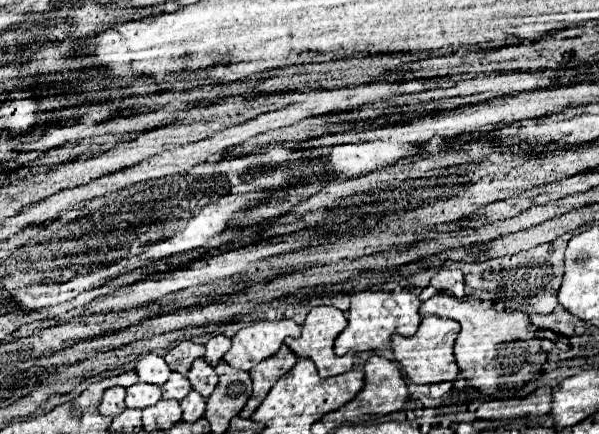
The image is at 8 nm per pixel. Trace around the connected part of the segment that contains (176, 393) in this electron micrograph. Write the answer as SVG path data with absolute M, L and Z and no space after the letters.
M171 373L171 379L161 387L163 391L163 399L177 399L181 401L183 397L189 395L191 391L191 383L187 377L179 375L179 373Z

